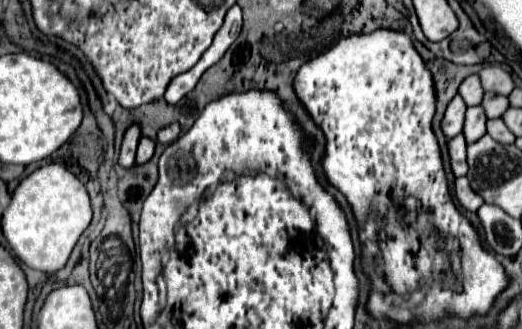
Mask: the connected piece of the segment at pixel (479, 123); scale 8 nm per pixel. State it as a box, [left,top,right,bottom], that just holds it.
[464,106,488,144]

